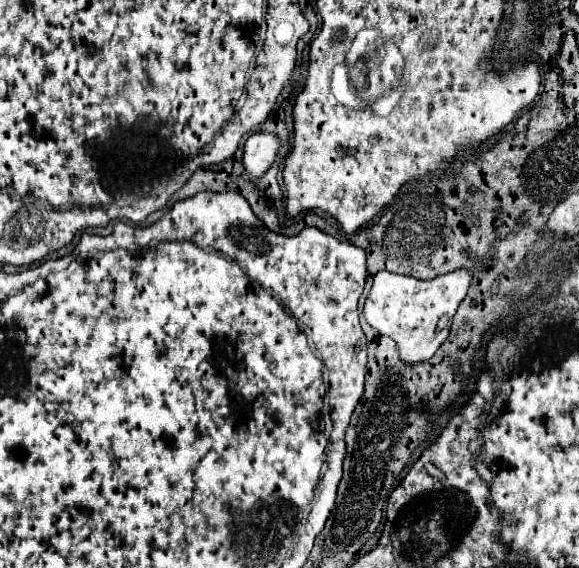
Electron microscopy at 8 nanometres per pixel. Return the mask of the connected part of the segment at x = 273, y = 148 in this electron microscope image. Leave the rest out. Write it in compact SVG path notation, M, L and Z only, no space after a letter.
M255 133L245 141L243 165L253 177L261 177L269 165L275 161L279 151L279 137L275 133Z

